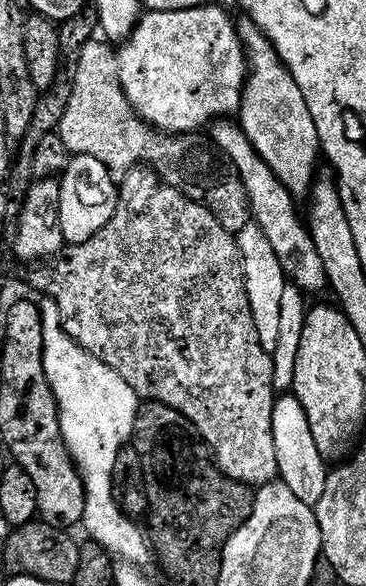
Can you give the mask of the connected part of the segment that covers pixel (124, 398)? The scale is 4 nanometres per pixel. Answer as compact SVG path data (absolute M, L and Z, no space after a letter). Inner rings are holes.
M52 302L46 303L41 309L43 318L43 366L47 374L47 382L57 399L57 411L61 413L61 429L65 445L77 463L77 470L81 473L81 481L85 483L85 502L88 508L83 521L83 528L90 532L92 539L109 549L114 557L134 566L145 566L147 554L142 548L145 532L139 527L136 519L126 516L118 510L117 503L112 496L112 470L115 467L116 455L121 448L128 445L133 438L133 427L139 407L139 397L111 366L107 366L99 358L95 358L85 348L79 347L75 341L65 333L65 326L61 319L59 306ZM105 512L114 512L113 520Z

